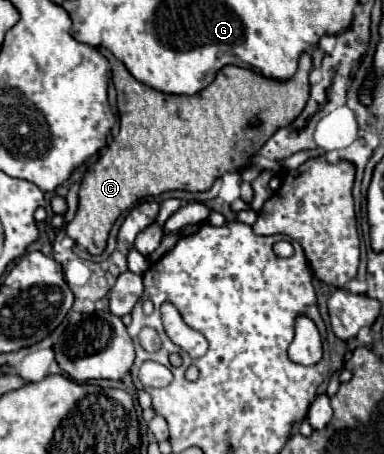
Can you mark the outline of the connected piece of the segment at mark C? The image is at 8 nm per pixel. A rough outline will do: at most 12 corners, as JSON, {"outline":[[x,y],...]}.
{"outline":[[109,56],[121,132],[67,236],[97,256],[141,198],[205,192],[303,112],[275,82],[227,66],[161,94]]}

